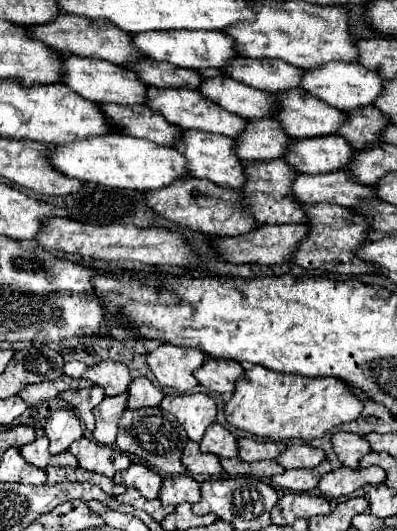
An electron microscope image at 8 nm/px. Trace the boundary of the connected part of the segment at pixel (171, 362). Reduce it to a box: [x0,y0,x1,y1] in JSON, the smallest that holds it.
[147,344,205,392]

